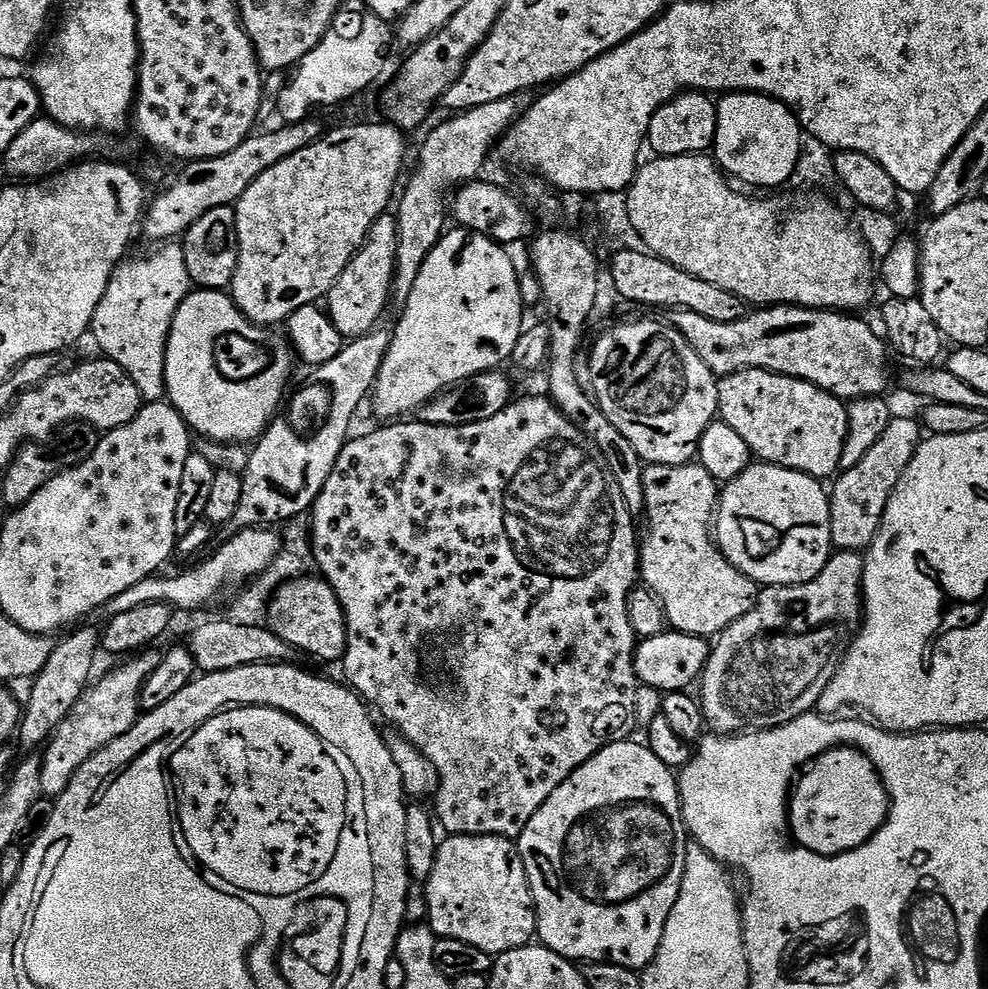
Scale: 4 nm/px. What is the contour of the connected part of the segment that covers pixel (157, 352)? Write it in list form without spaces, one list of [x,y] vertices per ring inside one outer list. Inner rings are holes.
[[[168,242],[149,256],[137,260],[125,259],[116,265],[106,294],[98,302],[98,310],[92,319],[90,336],[96,339],[103,355],[112,360],[138,386],[141,401],[160,402],[165,399],[164,363],[168,349],[168,335],[177,310],[193,287],[186,270],[184,249],[179,243]]]

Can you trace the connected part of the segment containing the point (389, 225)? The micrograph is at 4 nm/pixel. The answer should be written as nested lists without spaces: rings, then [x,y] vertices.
[[[385,214],[376,219],[364,247],[349,262],[338,282],[327,294],[327,316],[343,337],[364,336],[380,323],[384,309],[388,306],[388,293],[392,291],[395,270],[396,218],[395,215]]]

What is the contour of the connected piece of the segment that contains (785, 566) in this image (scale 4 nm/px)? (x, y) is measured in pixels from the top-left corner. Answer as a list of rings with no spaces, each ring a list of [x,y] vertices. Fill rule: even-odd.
[[[753,463],[740,476],[727,481],[718,496],[714,513],[714,539],[724,557],[742,574],[760,586],[805,584],[820,575],[820,571],[834,555],[830,534],[829,493],[821,481],[779,468],[777,464]]]

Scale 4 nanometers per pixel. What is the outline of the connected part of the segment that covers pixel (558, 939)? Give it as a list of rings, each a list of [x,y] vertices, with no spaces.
[[[625,738],[607,744],[596,751],[591,758],[570,778],[566,778],[542,802],[538,811],[528,819],[522,834],[518,838],[520,857],[526,870],[528,885],[532,891],[532,904],[536,908],[536,936],[543,947],[554,950],[559,956],[565,956],[573,962],[591,962],[593,964],[617,964],[623,968],[643,970],[651,964],[658,954],[662,934],[666,930],[666,922],[670,918],[670,910],[674,910],[674,902],[678,902],[678,894],[682,890],[682,874],[686,862],[686,850],[690,837],[684,826],[684,816],[680,812],[680,790],[673,769],[664,765],[648,748],[647,743],[635,744],[635,739]]]

